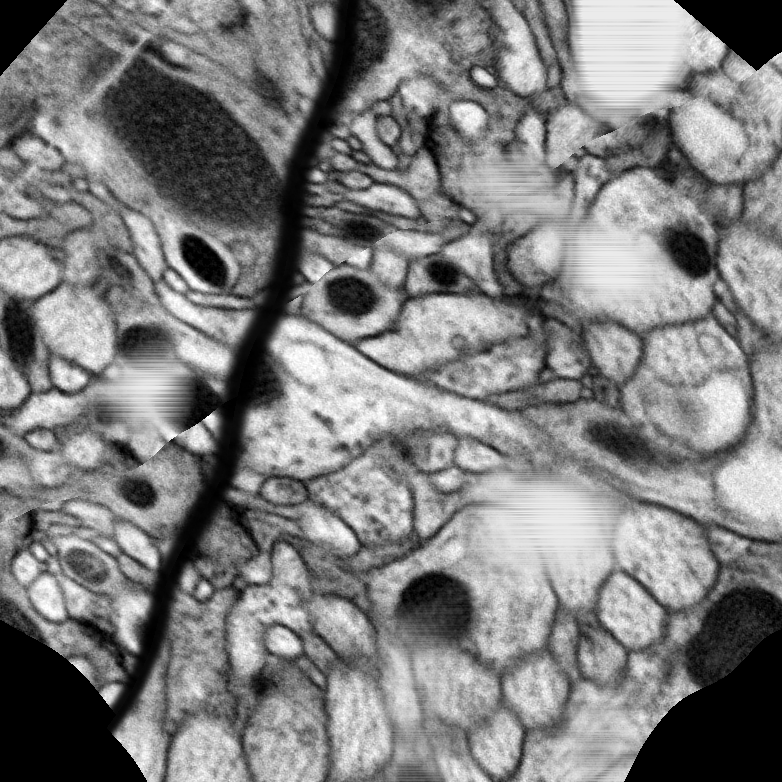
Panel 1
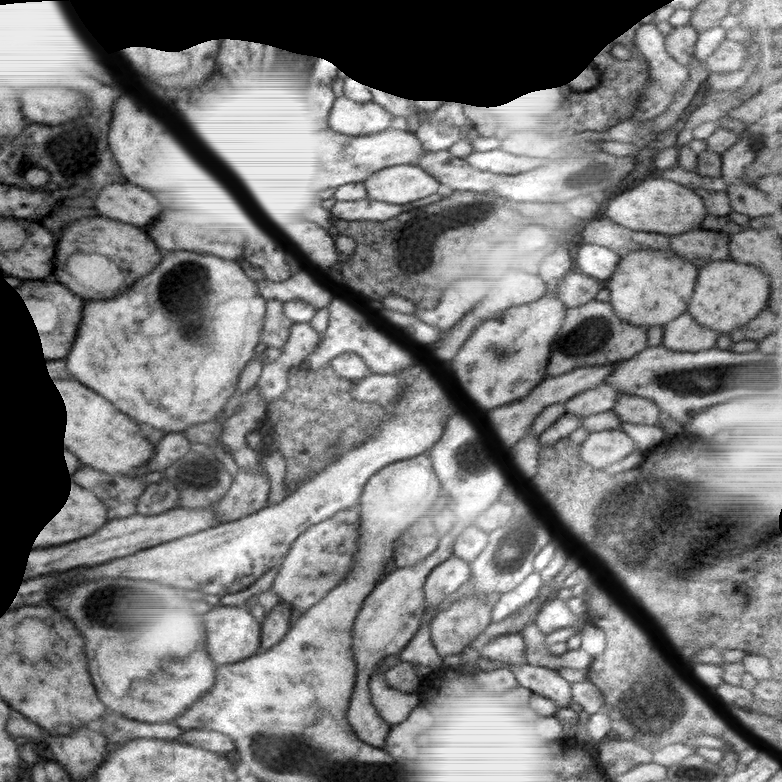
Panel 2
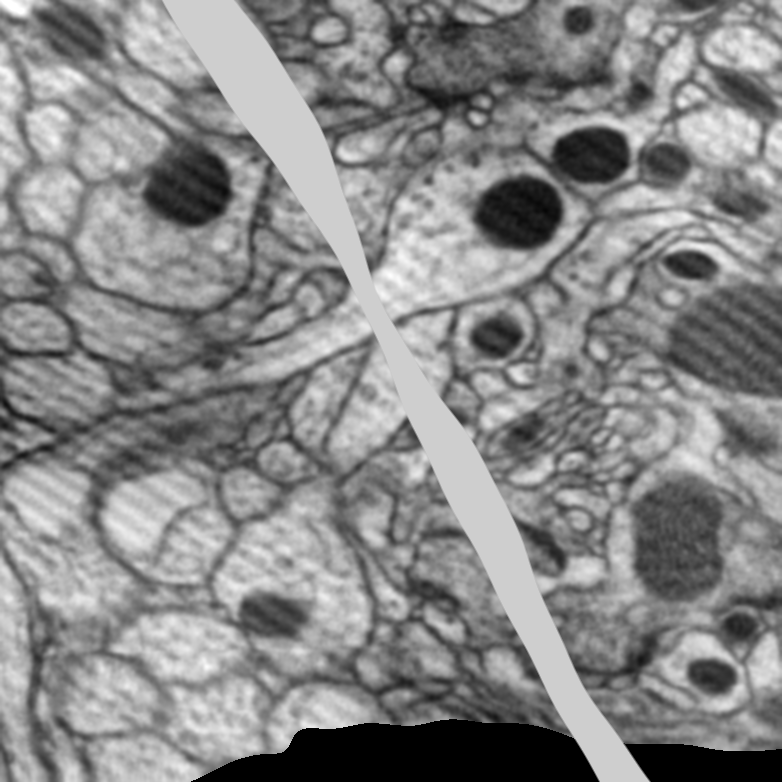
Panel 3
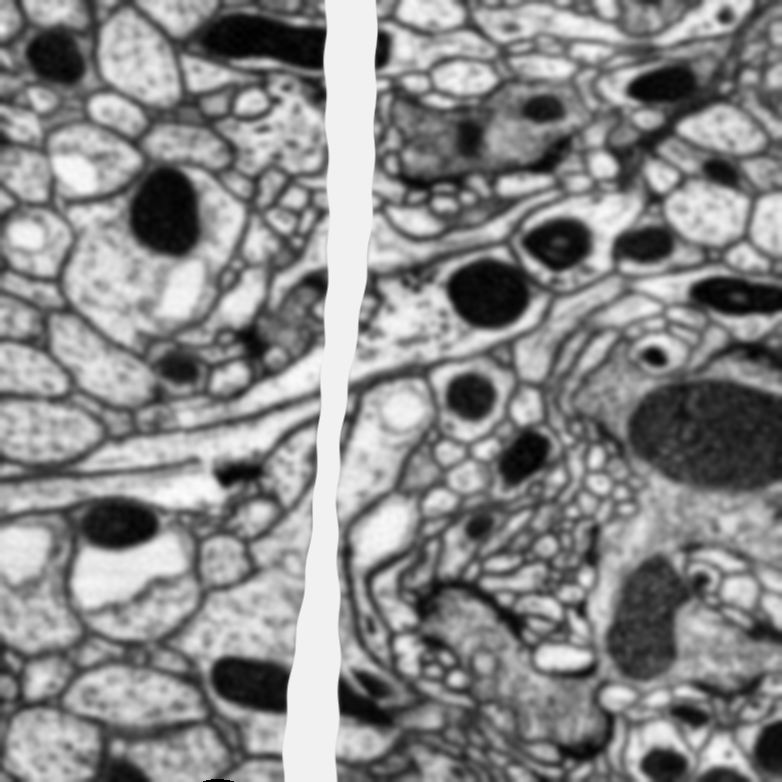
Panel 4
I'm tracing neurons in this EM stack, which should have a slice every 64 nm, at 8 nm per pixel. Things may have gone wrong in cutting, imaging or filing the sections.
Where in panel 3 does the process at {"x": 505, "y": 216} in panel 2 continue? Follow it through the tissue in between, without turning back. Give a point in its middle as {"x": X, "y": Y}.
{"x": 566, "y": 40}

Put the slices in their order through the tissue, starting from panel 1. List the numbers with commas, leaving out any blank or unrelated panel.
1, 3, 4, 2

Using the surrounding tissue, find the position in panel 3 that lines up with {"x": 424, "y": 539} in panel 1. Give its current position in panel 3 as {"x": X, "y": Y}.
{"x": 254, "y": 229}

